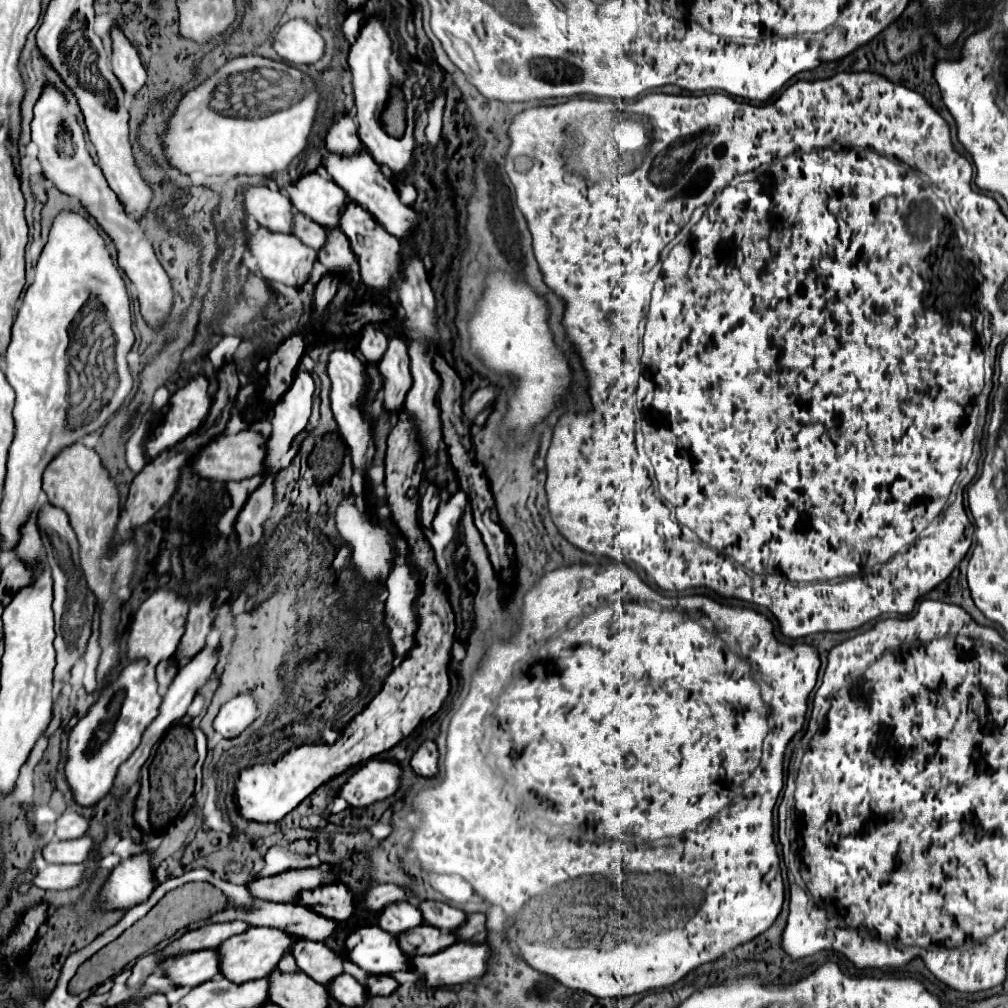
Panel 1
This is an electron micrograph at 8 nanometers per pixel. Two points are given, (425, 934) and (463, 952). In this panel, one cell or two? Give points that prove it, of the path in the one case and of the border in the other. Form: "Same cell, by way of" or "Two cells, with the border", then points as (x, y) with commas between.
Two cells, with the border (411, 958), (422, 955), (433, 955), (436, 953), (440, 953), (441, 950), (447, 949), (448, 947), (455, 945), (459, 940)

